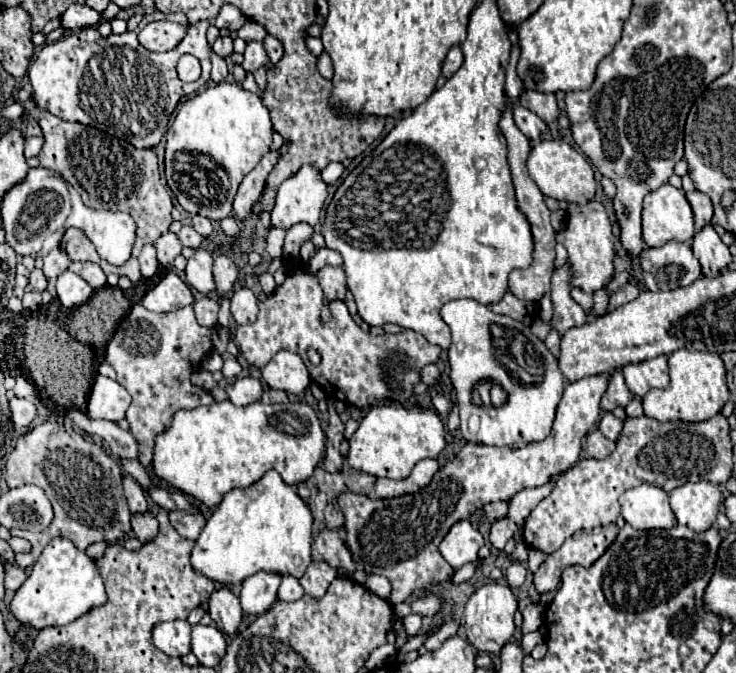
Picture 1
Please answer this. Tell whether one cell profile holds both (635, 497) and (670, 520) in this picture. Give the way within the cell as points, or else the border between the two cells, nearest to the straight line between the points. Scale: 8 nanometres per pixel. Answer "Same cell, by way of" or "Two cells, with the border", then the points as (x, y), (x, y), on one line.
Same cell, by way of (658, 510)

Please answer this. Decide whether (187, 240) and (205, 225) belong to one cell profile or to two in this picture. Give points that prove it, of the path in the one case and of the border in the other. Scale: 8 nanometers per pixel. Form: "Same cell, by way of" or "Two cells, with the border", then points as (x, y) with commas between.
Two cells, with the border (189, 223), (194, 227), (194, 230), (196, 230), (196, 232), (198, 232), (198, 234), (201, 234), (204, 238)

